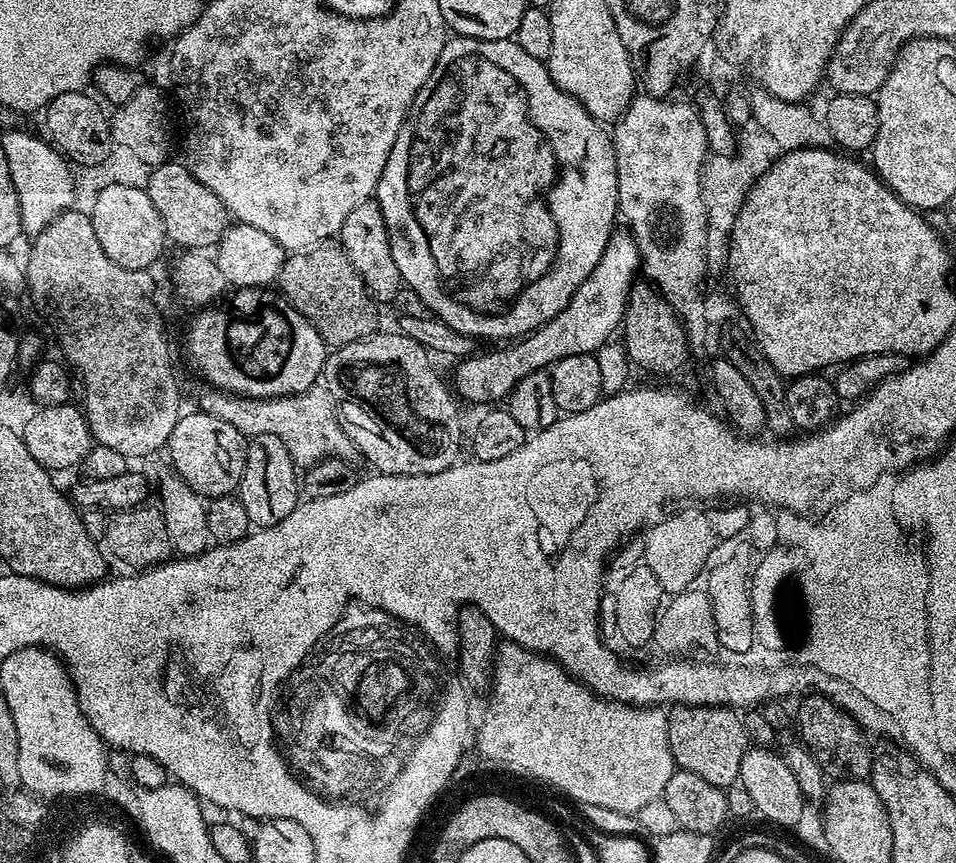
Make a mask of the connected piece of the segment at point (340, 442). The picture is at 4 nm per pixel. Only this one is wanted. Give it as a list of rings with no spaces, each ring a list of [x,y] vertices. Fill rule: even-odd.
[[[313,386],[293,396],[275,396],[269,400],[251,400],[249,396],[233,396],[219,390],[204,391],[208,392],[200,396],[199,411],[214,414],[214,418],[222,418],[222,422],[230,422],[230,426],[245,438],[262,434],[280,438],[297,469],[307,470],[319,460],[330,458],[349,462],[357,459],[357,449],[341,426],[335,400],[325,386]]]

